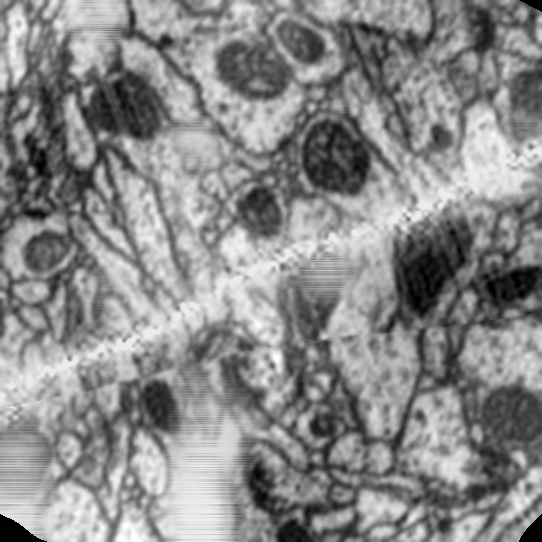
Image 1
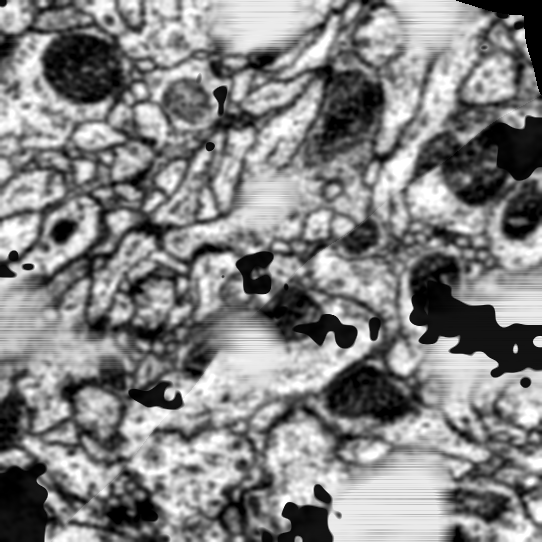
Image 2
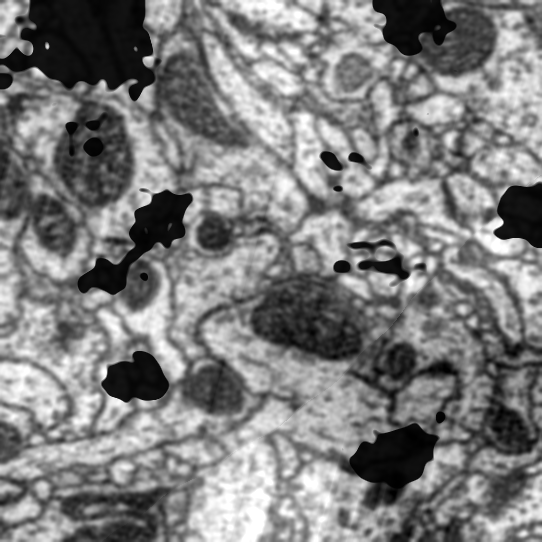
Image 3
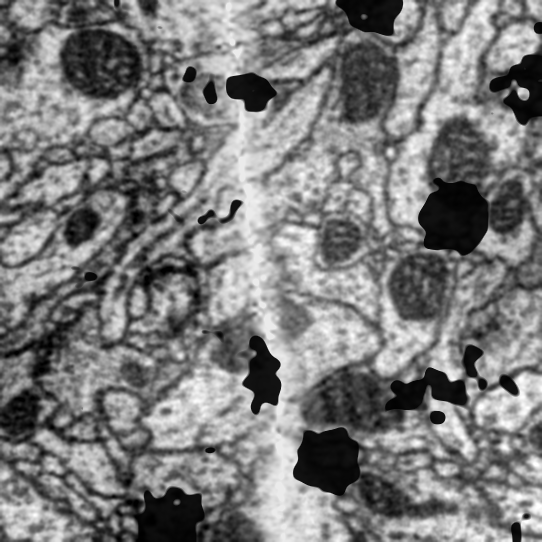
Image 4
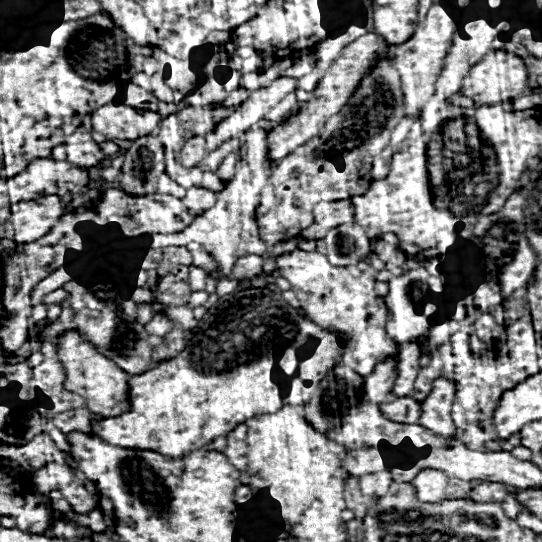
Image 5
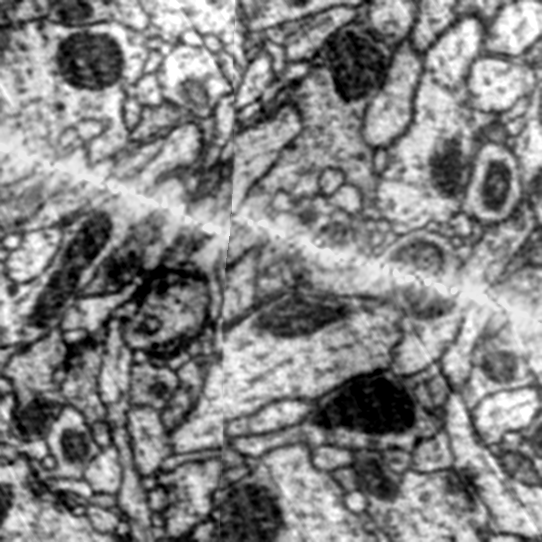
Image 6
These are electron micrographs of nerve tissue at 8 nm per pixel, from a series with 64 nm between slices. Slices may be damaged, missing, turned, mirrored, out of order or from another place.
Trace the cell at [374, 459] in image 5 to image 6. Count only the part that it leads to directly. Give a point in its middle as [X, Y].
[325, 458]

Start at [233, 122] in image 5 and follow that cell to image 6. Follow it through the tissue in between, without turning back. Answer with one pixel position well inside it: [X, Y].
[303, 45]

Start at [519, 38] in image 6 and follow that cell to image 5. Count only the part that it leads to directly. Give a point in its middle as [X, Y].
[501, 76]

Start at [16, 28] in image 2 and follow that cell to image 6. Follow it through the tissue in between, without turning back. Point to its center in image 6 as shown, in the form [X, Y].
[35, 5]

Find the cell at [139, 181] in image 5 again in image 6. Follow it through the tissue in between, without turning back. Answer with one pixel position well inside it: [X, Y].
[154, 118]

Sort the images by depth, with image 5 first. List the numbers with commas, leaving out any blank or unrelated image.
5, 3, 2, 4, 1, 6

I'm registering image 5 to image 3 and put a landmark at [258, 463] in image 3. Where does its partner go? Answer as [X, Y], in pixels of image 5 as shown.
[269, 451]

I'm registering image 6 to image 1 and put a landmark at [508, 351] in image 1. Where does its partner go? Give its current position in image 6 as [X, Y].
[301, 487]

